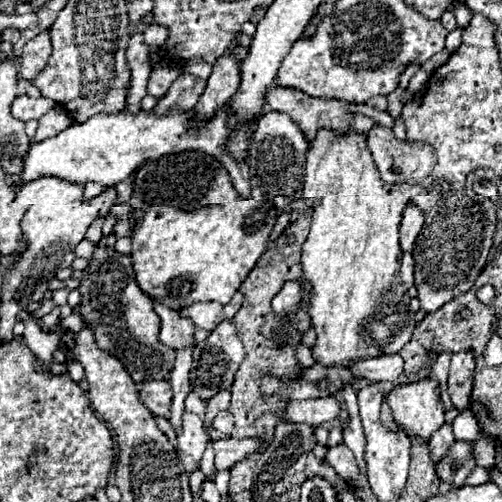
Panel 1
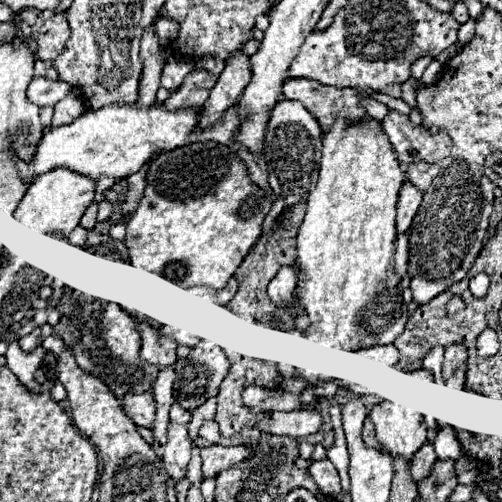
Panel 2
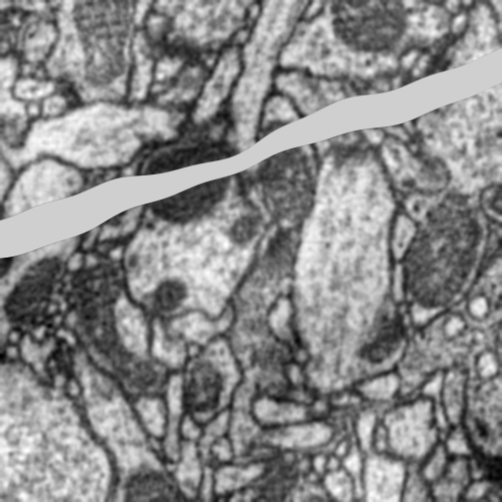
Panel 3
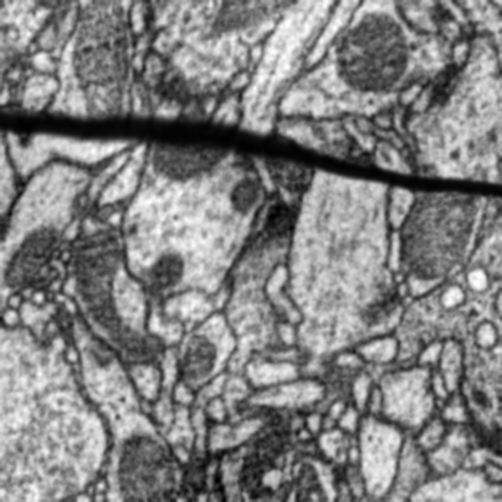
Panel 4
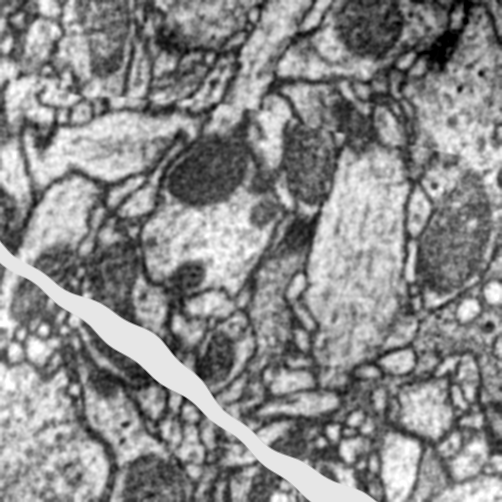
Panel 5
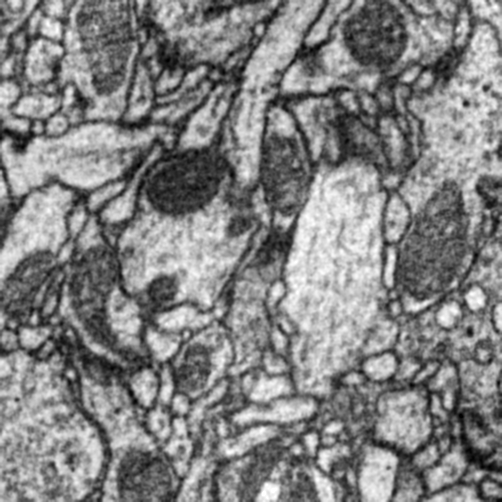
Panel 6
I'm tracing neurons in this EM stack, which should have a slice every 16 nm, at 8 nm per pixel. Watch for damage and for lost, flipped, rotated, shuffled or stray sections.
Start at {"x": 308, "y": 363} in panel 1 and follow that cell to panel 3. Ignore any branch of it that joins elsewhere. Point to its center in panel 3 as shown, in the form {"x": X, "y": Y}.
{"x": 294, "y": 371}

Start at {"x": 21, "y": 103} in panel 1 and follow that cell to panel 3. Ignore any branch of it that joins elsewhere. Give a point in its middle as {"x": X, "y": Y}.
{"x": 27, "y": 89}

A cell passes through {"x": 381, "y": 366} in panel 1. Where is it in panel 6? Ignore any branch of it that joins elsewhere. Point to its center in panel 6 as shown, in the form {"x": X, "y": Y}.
{"x": 377, "y": 369}

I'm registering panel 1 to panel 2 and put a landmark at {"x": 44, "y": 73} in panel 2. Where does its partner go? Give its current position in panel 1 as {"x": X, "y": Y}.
{"x": 26, "y": 91}

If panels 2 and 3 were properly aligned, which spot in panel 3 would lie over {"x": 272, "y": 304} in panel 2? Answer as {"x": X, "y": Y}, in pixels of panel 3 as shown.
{"x": 272, "y": 337}

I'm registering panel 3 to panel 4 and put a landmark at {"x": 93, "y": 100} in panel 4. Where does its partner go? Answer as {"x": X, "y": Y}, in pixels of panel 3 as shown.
{"x": 93, "y": 53}

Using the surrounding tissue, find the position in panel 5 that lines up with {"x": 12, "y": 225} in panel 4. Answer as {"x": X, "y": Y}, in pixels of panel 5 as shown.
{"x": 28, "y": 239}

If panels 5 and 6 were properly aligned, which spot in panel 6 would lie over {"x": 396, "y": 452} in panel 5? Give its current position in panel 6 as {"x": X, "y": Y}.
{"x": 373, "y": 461}

